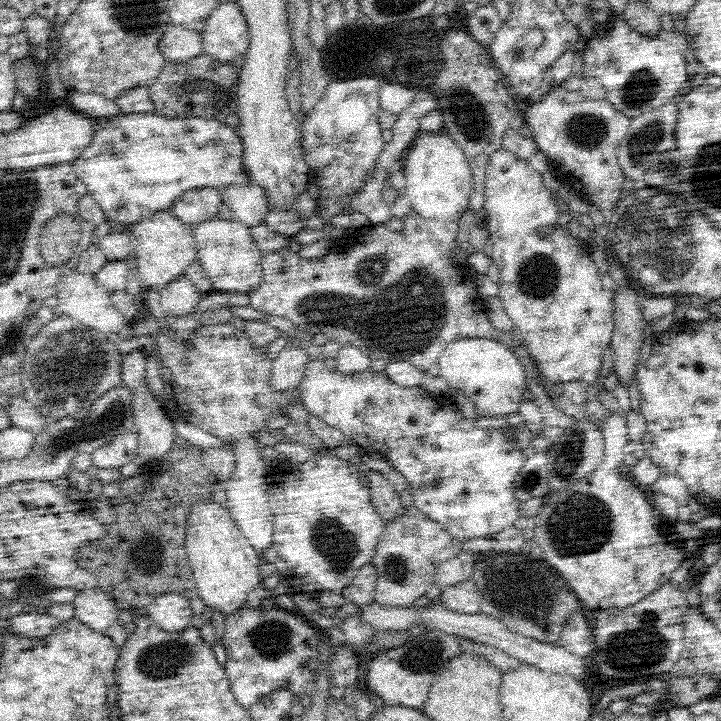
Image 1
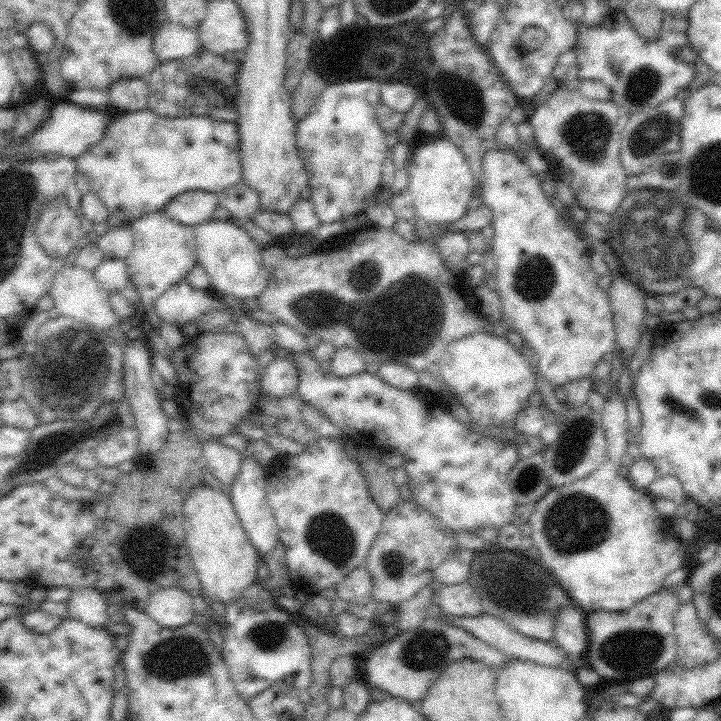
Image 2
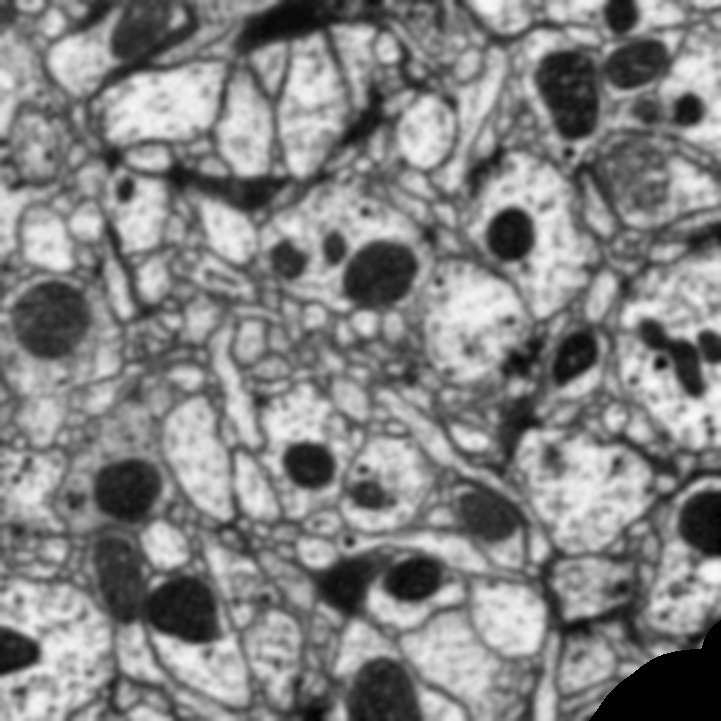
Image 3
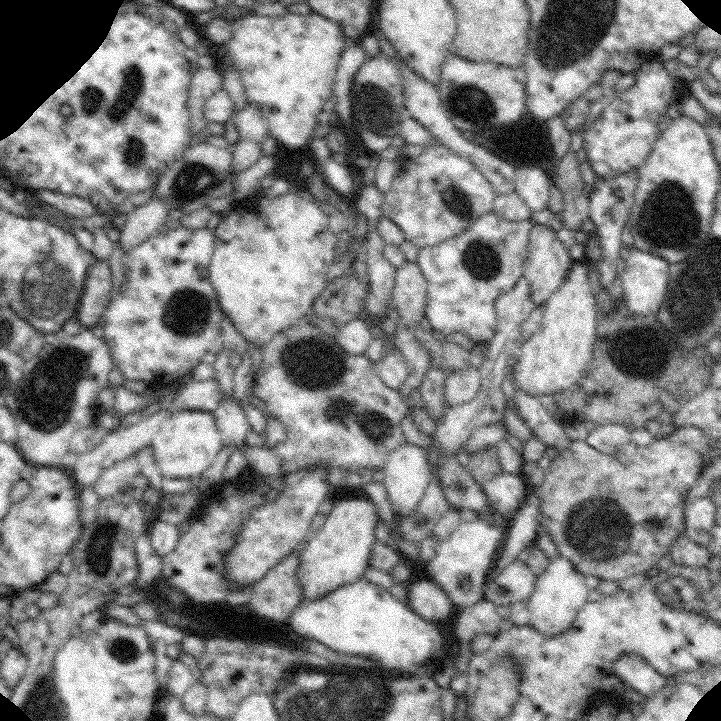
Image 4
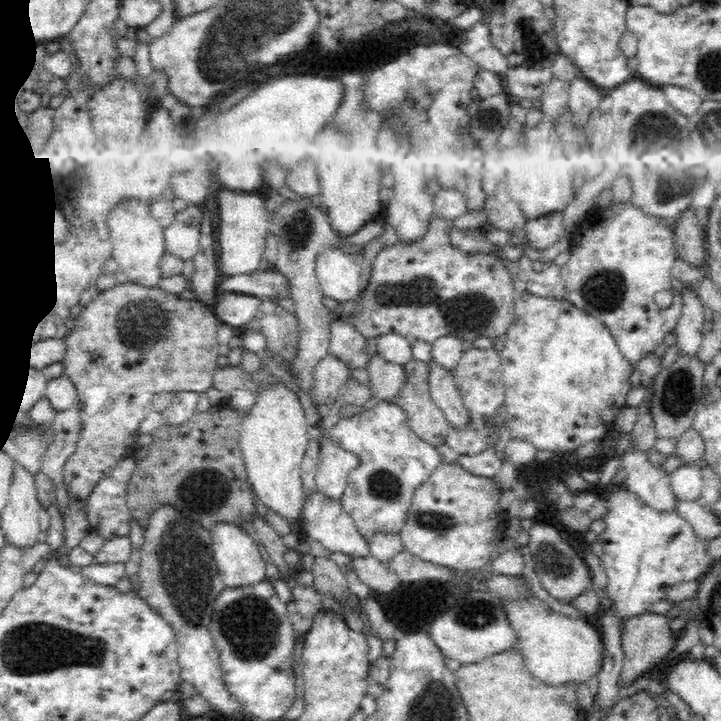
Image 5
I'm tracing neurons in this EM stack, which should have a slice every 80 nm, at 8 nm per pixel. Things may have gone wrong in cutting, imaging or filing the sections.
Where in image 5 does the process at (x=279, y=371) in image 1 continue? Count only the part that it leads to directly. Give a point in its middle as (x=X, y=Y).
(x=330, y=375)

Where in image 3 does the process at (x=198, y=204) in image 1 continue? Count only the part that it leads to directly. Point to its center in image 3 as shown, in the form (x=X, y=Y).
(x=151, y=158)

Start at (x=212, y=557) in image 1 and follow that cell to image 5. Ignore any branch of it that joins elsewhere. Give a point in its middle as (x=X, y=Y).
(x=273, y=440)

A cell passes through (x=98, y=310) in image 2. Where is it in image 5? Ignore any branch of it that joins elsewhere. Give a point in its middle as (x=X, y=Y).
(x=139, y=241)

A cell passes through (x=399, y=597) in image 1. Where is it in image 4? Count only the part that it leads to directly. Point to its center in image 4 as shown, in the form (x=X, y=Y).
(x=437, y=195)

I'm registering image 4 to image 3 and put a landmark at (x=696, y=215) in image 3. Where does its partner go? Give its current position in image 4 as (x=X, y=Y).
(x=25, y=217)

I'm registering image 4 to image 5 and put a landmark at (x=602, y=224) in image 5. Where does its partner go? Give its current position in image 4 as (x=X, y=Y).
(x=156, y=368)

